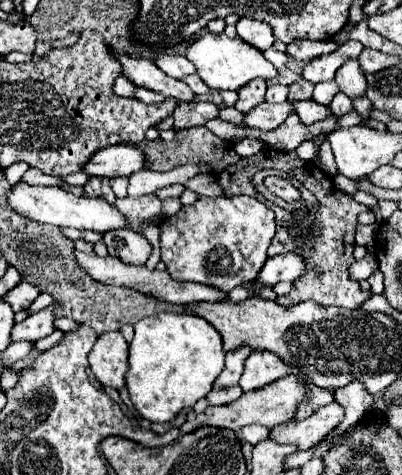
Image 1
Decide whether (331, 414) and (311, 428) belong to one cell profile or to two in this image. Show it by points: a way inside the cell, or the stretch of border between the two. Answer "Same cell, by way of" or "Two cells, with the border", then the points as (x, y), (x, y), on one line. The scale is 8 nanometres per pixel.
Same cell, by way of (324, 423)

